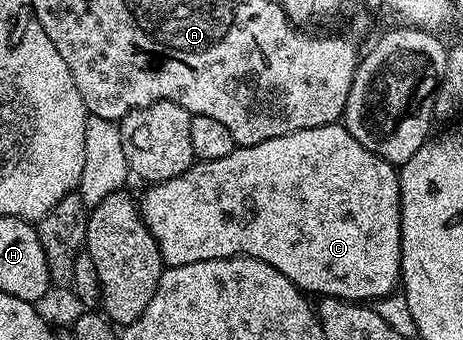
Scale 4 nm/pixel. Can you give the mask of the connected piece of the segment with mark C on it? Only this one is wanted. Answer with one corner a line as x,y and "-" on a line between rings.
343,124
323,125
313,129
294,131
290,135
278,135
278,139
266,139
262,143
242,145
230,155
222,155
222,159
196,161
182,175
169,181
158,181
147,186
144,198
139,198
140,213
144,216
150,235
160,248
165,266
198,263
223,257
253,257
262,263
270,263
286,279
293,281
305,294
320,297
341,297
343,301
353,303
374,303
389,293
397,292
401,284
400,260
402,259
402,219
400,218
400,174
397,166
386,159
366,151
354,135
350,135

